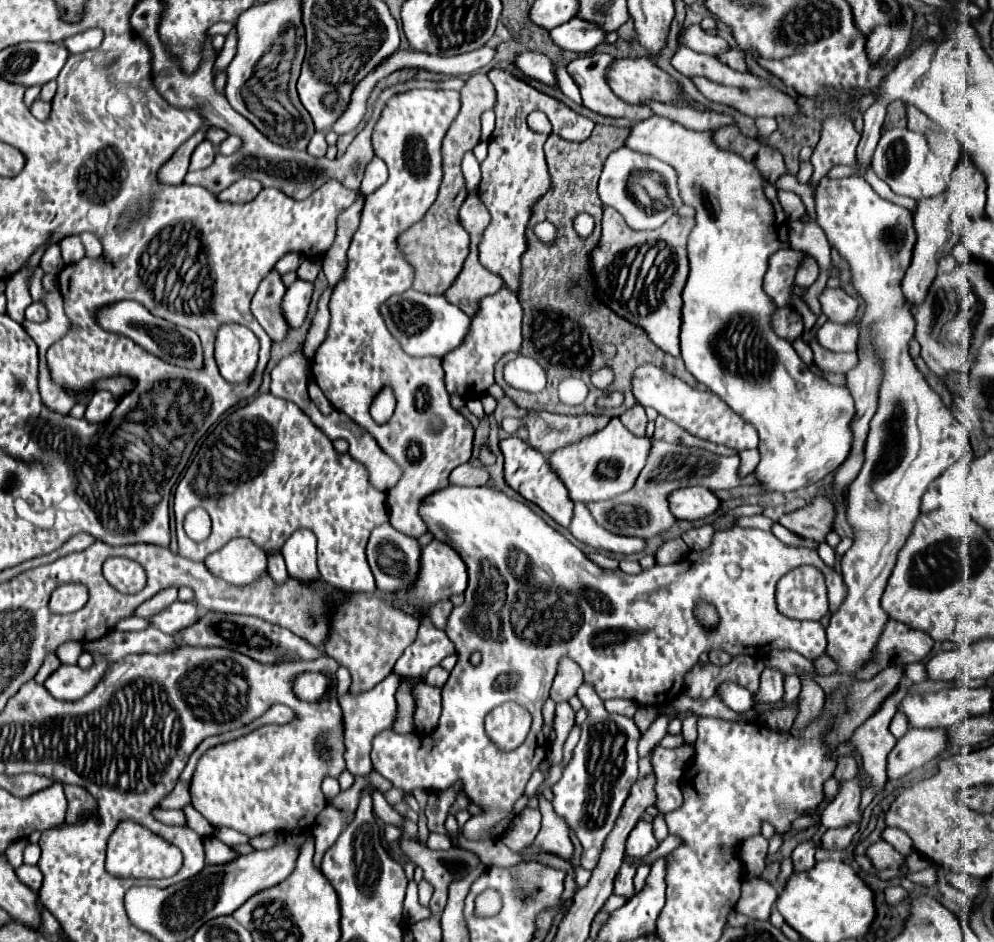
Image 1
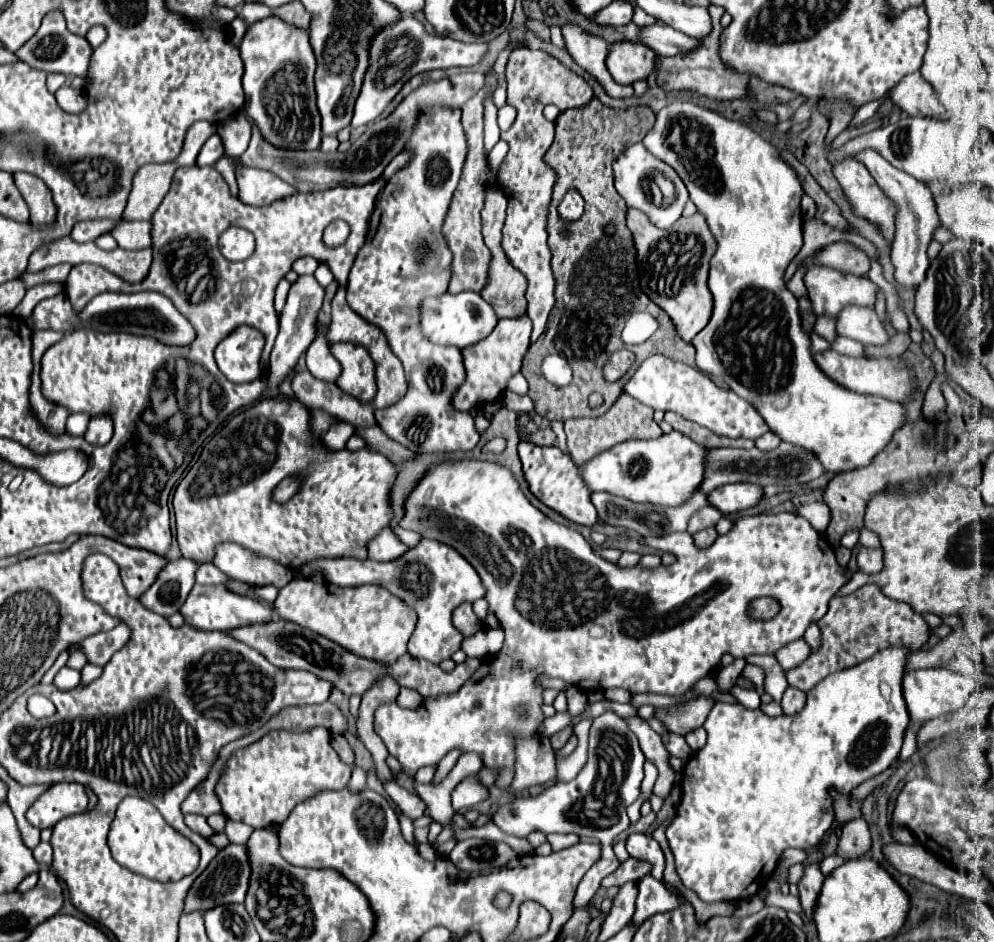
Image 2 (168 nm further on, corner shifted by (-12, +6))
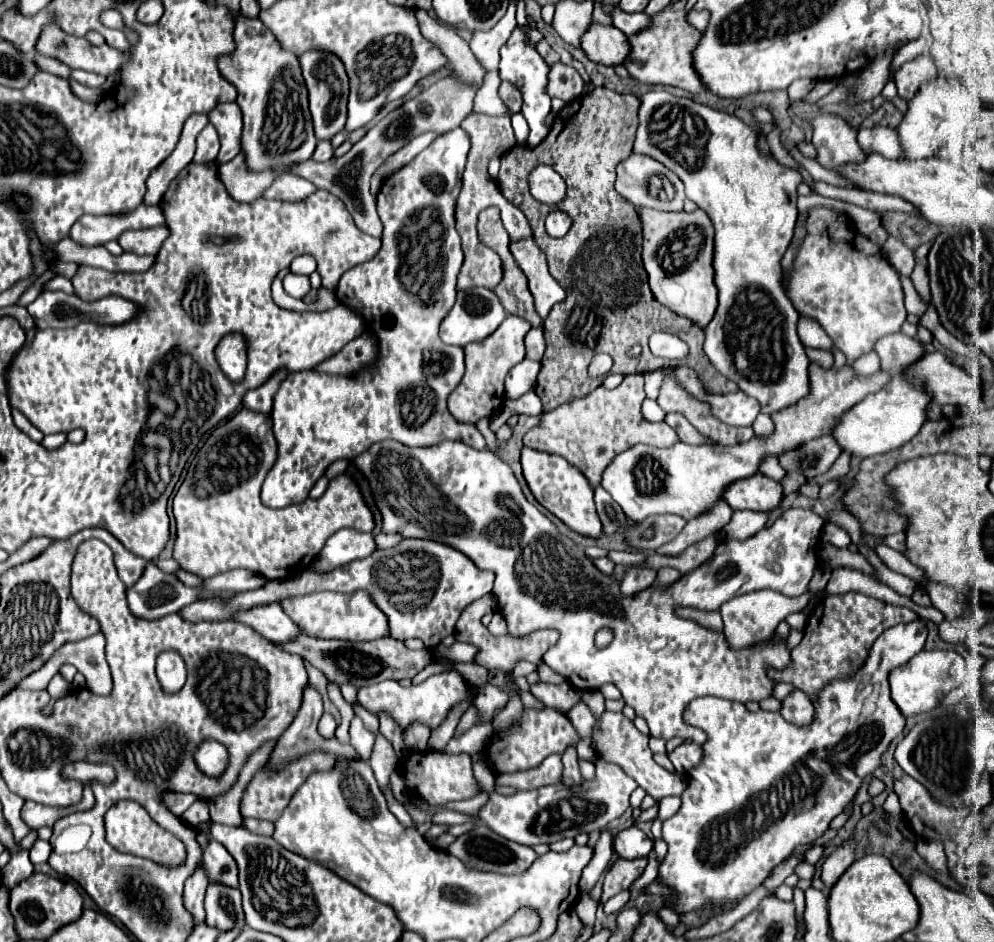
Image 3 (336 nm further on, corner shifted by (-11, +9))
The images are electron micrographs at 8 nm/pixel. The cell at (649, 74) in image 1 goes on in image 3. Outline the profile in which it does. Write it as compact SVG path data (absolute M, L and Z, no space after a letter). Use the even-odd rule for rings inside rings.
M593 22L591 28L587 28L587 32L583 34L581 50L589 60L597 64L615 66L627 58L629 42L627 36L615 26L603 26Z

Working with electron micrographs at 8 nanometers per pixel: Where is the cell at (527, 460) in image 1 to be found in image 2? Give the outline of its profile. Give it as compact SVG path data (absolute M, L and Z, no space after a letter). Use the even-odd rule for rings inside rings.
M528 441L518 443L518 453L522 459L524 479L528 481L528 487L534 497L538 497L550 509L558 511L568 521L574 521L586 527L592 527L596 523L596 507L590 501L590 491L582 481L580 471L568 453L560 451L558 447L540 447Z

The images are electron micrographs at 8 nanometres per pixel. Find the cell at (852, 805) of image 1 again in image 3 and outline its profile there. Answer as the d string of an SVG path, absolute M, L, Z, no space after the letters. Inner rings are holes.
M847 840L839 850L835 850L823 864L821 868L821 880L823 880L823 892L827 894L833 884L839 880L839 876L851 866L853 862L853 842Z

